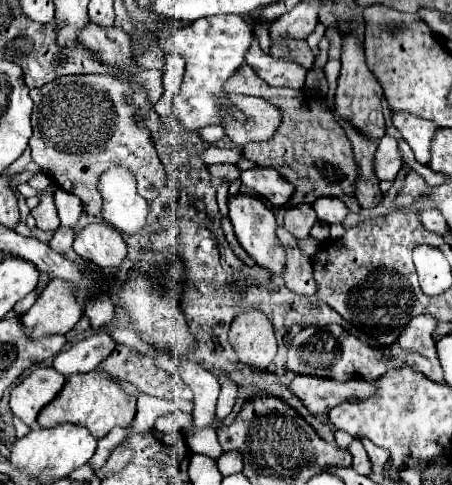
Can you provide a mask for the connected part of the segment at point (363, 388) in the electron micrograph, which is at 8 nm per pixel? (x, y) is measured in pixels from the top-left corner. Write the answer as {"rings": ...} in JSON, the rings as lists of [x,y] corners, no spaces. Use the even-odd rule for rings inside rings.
{"rings":[[[295,376],[289,388],[303,400],[313,414],[323,414],[349,398],[365,398],[371,394],[371,386],[365,380],[337,382],[325,376]]]}

